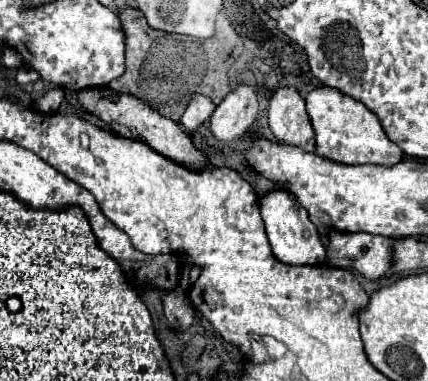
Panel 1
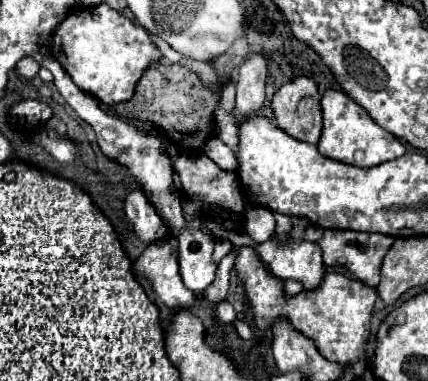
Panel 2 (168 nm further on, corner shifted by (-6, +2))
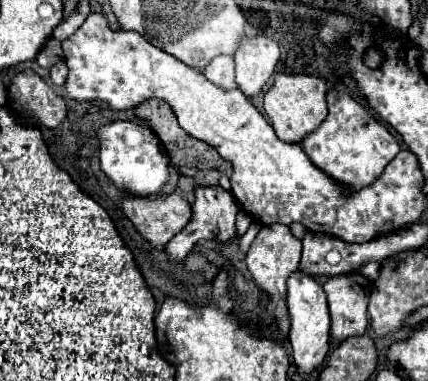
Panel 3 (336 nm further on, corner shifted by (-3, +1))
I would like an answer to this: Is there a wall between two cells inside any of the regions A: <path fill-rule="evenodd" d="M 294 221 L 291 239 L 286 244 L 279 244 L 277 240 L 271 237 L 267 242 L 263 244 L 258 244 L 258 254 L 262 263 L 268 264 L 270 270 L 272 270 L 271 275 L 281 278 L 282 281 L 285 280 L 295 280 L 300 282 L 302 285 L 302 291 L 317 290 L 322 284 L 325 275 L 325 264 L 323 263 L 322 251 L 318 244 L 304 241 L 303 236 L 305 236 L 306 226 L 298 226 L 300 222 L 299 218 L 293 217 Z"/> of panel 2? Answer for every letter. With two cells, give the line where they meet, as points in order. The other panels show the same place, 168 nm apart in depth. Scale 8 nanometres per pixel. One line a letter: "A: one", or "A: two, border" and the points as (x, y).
A: one

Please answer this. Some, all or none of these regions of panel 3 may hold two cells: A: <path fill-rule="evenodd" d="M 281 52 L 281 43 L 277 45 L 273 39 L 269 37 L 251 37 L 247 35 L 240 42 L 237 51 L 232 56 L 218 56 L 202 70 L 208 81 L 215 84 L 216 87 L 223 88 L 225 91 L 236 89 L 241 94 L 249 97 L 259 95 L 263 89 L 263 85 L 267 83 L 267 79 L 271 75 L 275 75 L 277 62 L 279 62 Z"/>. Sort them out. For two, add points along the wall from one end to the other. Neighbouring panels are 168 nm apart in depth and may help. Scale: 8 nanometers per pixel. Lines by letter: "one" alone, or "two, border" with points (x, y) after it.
A: two, border (232, 56), (235, 72), (236, 88)

